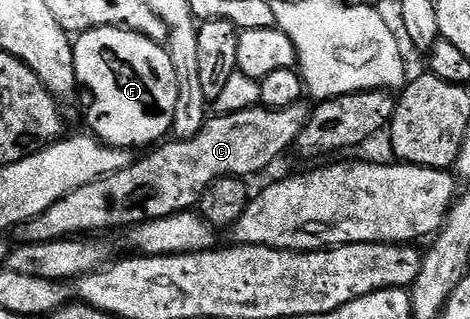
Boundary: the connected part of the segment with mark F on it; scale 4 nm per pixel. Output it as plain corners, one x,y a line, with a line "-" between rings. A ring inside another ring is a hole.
111,25
79,34
72,50
77,82
83,88
85,85
92,96
92,106
88,109
88,125
93,130
89,130
99,140
106,145
113,145
116,149
137,151
143,145
155,146
171,134
174,109
178,102
178,81
175,79
171,57
161,42
152,41
134,29
117,29

